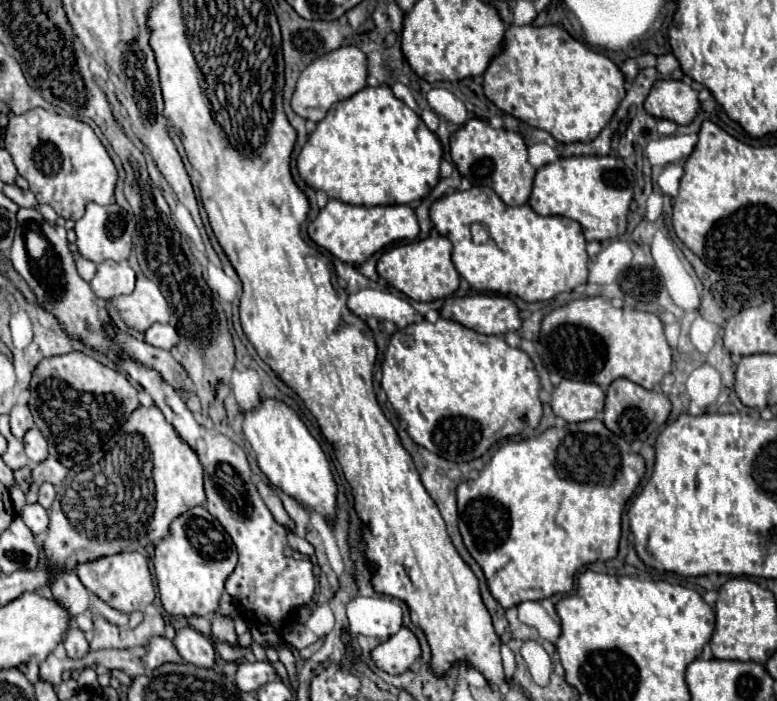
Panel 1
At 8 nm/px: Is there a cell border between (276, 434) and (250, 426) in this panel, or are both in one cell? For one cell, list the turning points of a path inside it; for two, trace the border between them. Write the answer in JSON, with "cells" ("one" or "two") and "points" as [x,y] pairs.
{"cells":"one","points":[[250,425]]}

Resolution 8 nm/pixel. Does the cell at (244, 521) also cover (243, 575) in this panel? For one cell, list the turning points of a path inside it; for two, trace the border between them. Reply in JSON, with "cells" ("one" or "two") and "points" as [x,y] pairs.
{"cells":"one","points":[[253,562]]}

